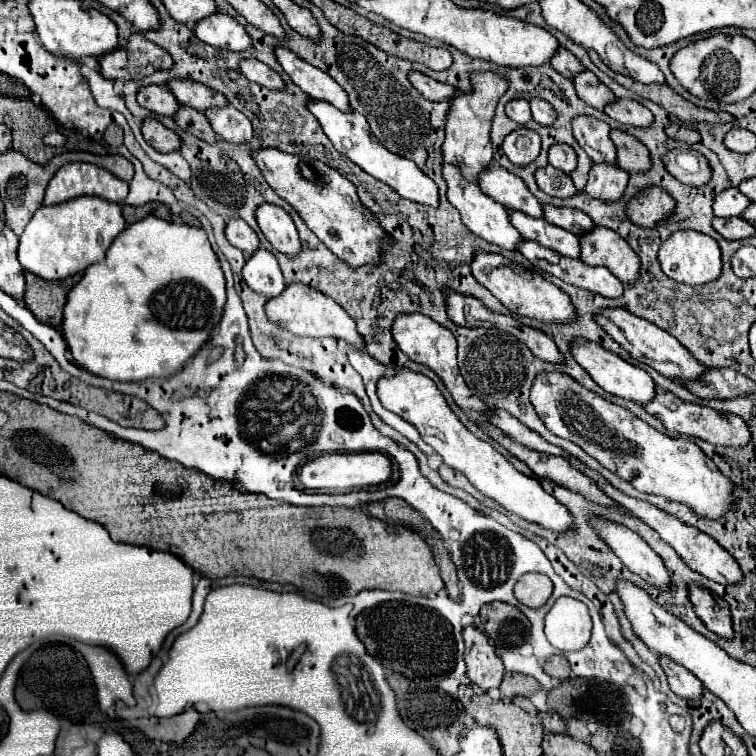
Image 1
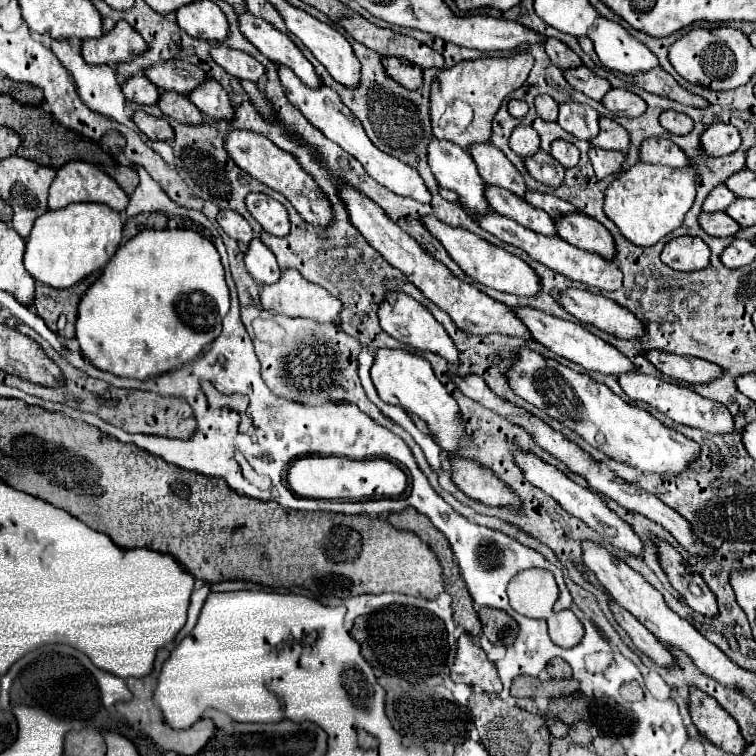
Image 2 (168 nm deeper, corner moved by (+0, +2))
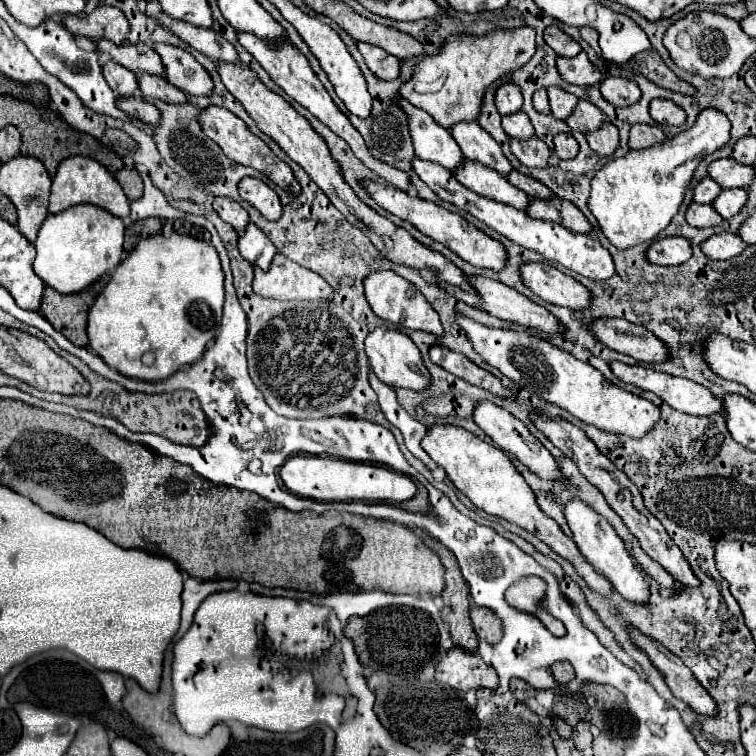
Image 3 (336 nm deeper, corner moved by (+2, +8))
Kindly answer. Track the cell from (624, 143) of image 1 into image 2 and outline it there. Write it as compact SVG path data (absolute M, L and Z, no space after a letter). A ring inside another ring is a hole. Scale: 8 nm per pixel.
M600 117L600 135L596 139L592 139L592 143L596 147L612 149L612 151L622 151L626 155L628 149L630 149L630 135L614 119Z

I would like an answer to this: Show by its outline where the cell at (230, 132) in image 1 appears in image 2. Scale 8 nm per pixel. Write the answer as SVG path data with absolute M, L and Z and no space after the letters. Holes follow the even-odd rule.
M208 77L208 81L204 85L200 85L198 89L194 89L188 99L202 111L202 115L212 117L216 121L234 121L234 109L230 105L228 93L222 89L220 83L216 83L214 79Z

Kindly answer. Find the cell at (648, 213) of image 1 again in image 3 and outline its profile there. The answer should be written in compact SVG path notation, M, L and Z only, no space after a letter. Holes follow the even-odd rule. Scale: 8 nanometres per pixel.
M704 109L696 123L674 139L640 151L628 151L620 159L610 159L590 181L588 209L596 217L602 233L616 249L628 249L644 241L652 241L668 227L682 205L684 191L700 159L724 147L730 139L730 121L722 111Z

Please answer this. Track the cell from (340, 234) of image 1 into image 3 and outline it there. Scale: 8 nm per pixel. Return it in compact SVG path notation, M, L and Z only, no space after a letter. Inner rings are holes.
M210 105L210 107L206 107L206 109L200 111L198 123L200 123L204 135L210 137L212 141L216 141L216 143L220 145L220 149L224 151L226 157L230 157L232 161L236 161L236 163L240 163L240 165L248 165L248 167L252 167L252 169L256 169L256 171L262 171L262 173L264 173L268 179L272 179L278 187L288 189L288 191L294 193L294 195L300 193L300 185L298 185L298 181L294 179L294 173L292 173L290 165L286 165L282 159L278 159L278 157L272 153L272 149L270 149L260 137L256 137L256 135L242 123L242 119L238 119L234 113L230 113L230 111L224 109L224 107Z

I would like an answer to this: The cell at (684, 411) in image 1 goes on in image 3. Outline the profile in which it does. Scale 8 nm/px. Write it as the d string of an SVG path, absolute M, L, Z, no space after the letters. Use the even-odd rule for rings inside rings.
M612 361L610 369L622 383L638 385L640 389L650 391L650 393L658 395L662 401L666 401L670 407L674 407L678 411L684 411L684 413L690 413L690 415L706 415L708 417L708 415L720 413L720 409L722 409L722 401L718 397L714 397L704 385L698 385L694 381L688 381L688 379L682 379L682 377L672 377L668 373L646 369L646 367L640 367L640 365L626 365L622 361Z

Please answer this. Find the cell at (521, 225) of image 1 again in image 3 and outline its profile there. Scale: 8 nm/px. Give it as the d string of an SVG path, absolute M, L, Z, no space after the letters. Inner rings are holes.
M464 159L464 163L460 163L460 173L454 177L464 187L472 189L474 193L478 193L482 197L490 197L494 201L512 205L520 211L524 211L528 207L530 197L524 195L524 191L512 187L500 173L492 171L490 167L482 167L482 163L472 163L472 161Z

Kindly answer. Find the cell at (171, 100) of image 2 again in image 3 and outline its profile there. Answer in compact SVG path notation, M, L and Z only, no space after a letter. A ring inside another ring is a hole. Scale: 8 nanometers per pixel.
M140 75L138 85L144 97L156 97L166 103L184 103L186 101L186 95L178 87L172 87L172 83L168 83L164 77Z

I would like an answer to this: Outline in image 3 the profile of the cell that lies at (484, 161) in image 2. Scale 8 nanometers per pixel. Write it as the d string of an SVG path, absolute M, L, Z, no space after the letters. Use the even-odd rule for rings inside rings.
M476 121L456 123L450 127L450 133L452 133L454 141L460 145L460 151L466 159L478 161L478 163L498 171L504 177L512 171L512 165L504 157L500 145L494 143L490 133L486 133Z

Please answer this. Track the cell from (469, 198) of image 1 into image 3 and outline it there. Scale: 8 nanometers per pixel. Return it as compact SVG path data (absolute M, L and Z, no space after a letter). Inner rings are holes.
M400 99L400 107L404 107L404 113L408 115L408 129L412 135L412 145L416 157L432 163L440 163L448 171L454 171L460 161L464 159L460 153L460 147L448 133L448 129L440 127L426 111L420 111L406 99Z

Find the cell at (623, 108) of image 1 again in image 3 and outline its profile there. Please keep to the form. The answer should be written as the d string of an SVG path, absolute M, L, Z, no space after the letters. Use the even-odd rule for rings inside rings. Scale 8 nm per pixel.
M608 77L602 81L600 85L602 97L616 105L616 107L626 107L626 105L634 105L640 99L640 89L634 81L624 79L624 77Z

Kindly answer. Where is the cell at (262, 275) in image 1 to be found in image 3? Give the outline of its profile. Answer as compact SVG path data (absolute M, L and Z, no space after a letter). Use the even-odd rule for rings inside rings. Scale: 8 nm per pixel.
M248 223L244 235L238 239L238 249L246 261L250 261L252 265L258 265L262 271L268 271L270 261L276 253L276 247L272 245L272 241L254 223Z

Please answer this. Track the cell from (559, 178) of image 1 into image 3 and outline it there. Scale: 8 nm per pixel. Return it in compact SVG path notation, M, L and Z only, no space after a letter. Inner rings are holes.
M538 137L530 139L510 139L512 155L526 167L546 167L550 159L550 149Z

